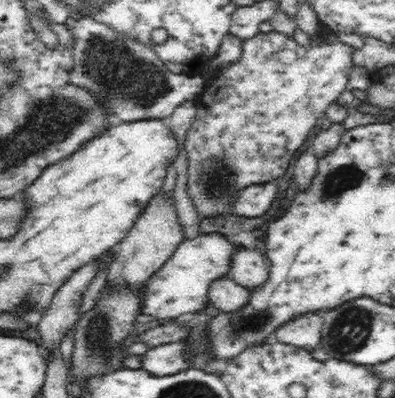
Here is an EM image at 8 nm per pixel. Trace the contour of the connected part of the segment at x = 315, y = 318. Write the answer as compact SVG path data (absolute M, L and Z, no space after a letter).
M305 312L305 315L297 316L277 328L277 332L274 332L275 340L310 352L321 344L322 326L323 317L318 312Z

